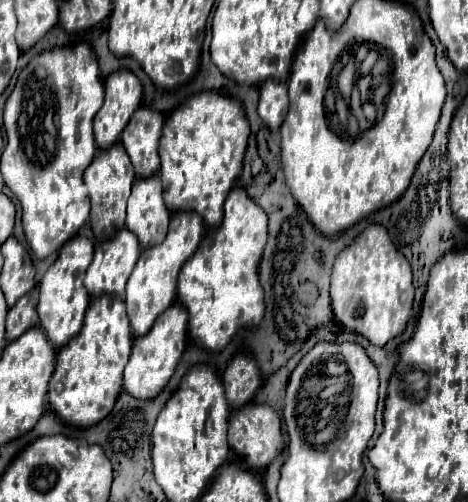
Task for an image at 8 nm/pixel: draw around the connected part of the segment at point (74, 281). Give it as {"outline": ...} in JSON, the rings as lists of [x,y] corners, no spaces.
{"outline":[[[86,236],[70,238],[62,246],[54,264],[48,268],[48,272],[40,280],[40,286],[38,286],[38,290],[40,290],[40,298],[38,298],[40,326],[44,328],[48,340],[56,348],[66,346],[82,328],[84,312],[90,304],[90,294],[86,292],[86,288],[82,284],[82,276],[84,276],[90,260],[92,260],[92,252],[94,252],[94,242],[90,238],[86,238]]]}

